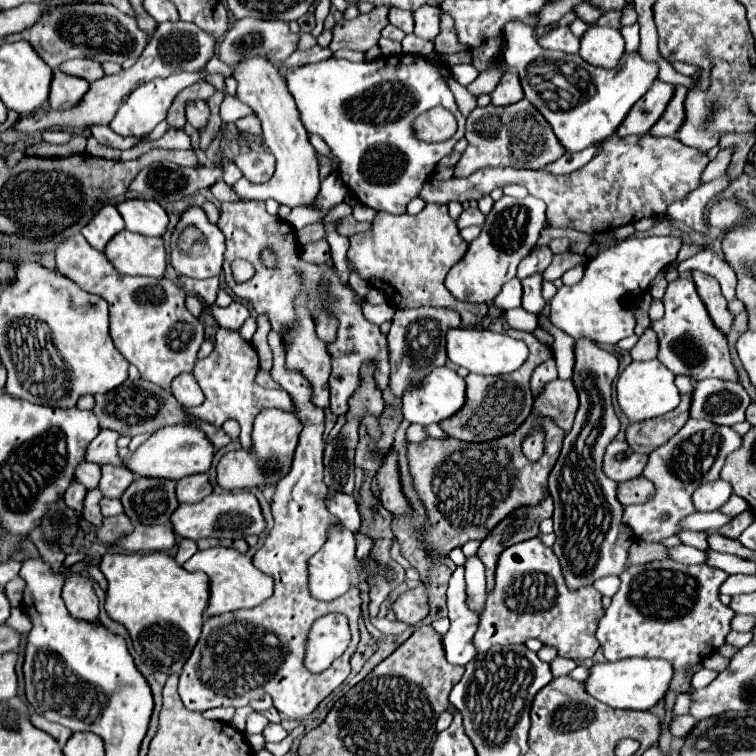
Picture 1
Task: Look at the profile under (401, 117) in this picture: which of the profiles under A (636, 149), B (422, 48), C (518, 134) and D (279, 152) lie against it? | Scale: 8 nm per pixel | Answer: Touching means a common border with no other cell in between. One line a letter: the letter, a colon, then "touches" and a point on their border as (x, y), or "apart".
A: touches (422, 186)
B: touches (415, 55)
C: touches (465, 127)
D: touches (295, 105)

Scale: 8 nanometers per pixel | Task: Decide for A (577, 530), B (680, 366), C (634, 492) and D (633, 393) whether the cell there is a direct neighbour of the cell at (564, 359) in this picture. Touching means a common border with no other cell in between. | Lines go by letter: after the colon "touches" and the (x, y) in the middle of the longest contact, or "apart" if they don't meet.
A: touches (573, 358)
B: apart
C: apart
D: apart

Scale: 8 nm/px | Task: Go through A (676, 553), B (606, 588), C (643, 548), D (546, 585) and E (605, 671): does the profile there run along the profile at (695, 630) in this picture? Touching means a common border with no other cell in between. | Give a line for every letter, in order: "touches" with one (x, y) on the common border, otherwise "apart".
A: touches (685, 563)
B: touches (618, 586)
C: touches (649, 561)
D: touches (596, 628)
E: touches (649, 657)

